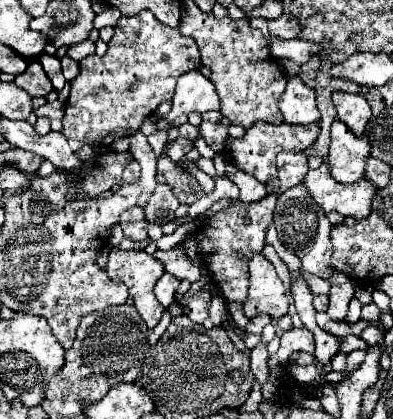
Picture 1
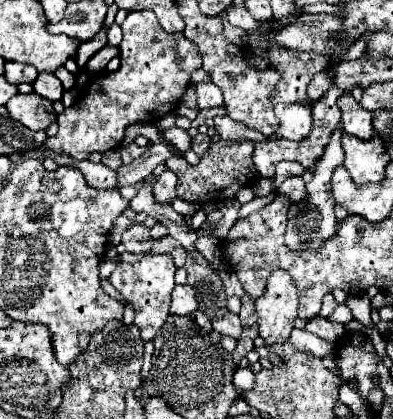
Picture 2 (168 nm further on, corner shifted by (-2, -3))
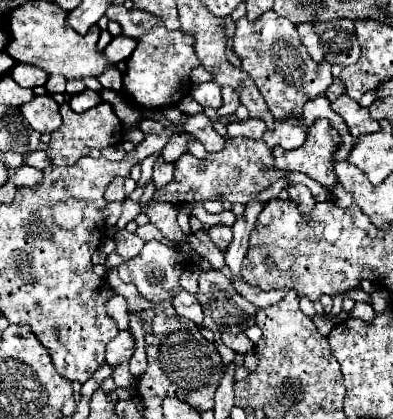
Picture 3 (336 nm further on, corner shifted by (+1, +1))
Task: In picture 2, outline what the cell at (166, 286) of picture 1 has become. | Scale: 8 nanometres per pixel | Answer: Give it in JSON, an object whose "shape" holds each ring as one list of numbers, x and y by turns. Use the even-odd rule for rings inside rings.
{"shape":[[175,285,169,311,173,315,187,315,195,309,197,309,197,301,195,301,195,293,193,293,191,285]]}

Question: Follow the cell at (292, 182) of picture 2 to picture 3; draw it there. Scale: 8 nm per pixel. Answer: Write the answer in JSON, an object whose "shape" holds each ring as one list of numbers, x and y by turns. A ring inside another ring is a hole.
{"shape":[[290,185,288,195,304,215,308,215,316,205,316,201,314,201,314,197,312,197,312,193,310,193,310,189,306,185]]}

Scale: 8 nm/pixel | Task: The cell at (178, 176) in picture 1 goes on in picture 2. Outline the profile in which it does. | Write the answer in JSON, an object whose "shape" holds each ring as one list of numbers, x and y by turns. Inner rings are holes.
{"shape":[[223,141,215,143,199,161,199,165,189,165,183,157,169,157,167,167,177,175,177,197,187,203,207,203,207,201,221,201,233,199,241,187,253,185,253,177,249,175,253,161,253,143,241,141,237,145,225,145]]}

